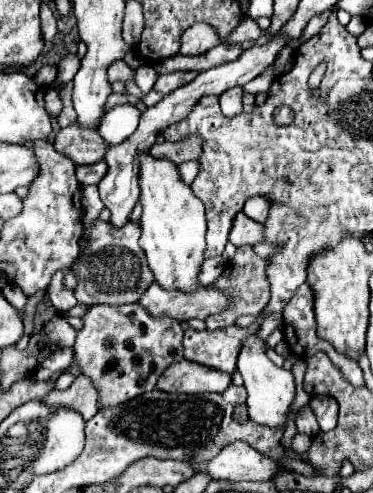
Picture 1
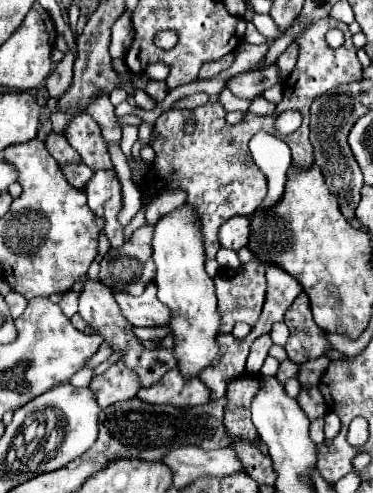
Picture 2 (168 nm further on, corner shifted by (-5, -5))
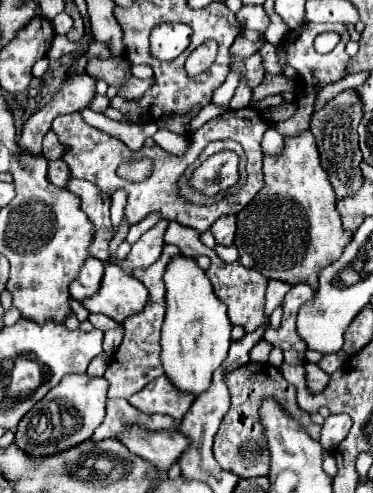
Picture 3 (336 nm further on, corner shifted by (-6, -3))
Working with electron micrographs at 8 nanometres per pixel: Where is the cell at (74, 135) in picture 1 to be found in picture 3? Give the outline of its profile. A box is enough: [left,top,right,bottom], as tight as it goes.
[43,131,65,159]

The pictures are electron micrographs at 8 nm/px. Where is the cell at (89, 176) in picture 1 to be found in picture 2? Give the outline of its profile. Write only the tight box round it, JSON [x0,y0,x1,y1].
[62,163,94,189]

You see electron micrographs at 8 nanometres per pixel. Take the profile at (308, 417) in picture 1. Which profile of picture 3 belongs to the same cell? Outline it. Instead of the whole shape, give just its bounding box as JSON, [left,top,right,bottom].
[305,363,329,393]

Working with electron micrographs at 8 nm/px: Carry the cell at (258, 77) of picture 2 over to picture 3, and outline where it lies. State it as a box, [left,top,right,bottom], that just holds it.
[245,53,263,87]

